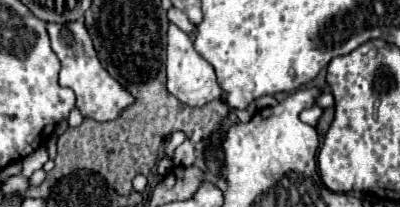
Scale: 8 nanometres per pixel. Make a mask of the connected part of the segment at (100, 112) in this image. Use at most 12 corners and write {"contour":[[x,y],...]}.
{"contour":[[84,22],[48,24],[60,84],[98,122],[134,102],[102,68]]}

